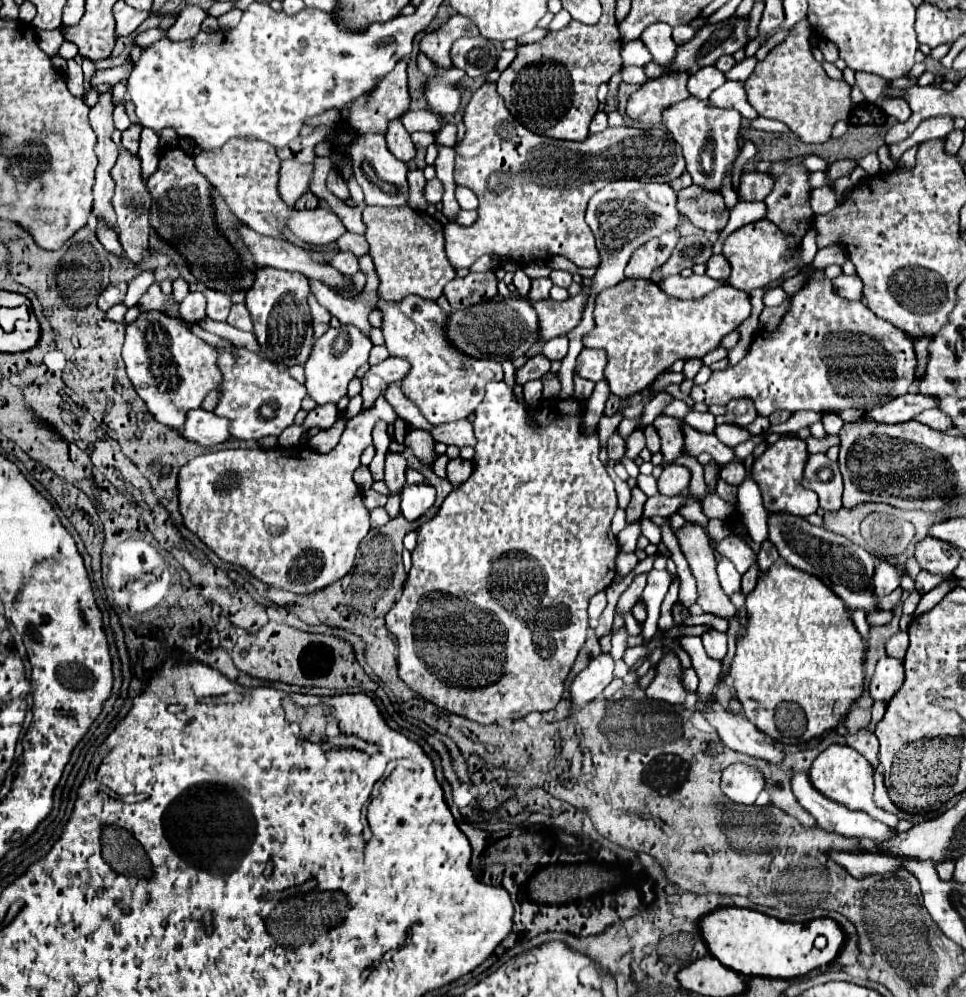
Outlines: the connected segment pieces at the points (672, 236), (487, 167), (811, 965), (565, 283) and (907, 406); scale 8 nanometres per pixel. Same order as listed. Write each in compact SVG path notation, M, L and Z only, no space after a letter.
M670 230L670 234L662 234L662 238L654 238L650 242L646 242L644 246L640 246L628 266L626 266L626 278L644 278L648 280L650 274L660 268L666 258L670 258L670 250L674 250L676 242L678 242L678 230Z
M482 84L470 98L464 114L466 134L462 142L456 144L456 184L470 188L478 200L478 220L472 226L446 224L446 256L450 264L458 268L470 268L474 260L484 254L496 256L500 260L514 260L520 266L536 260L546 260L556 254L566 256L578 268L596 268L600 264L600 254L594 244L594 235L586 226L584 212L586 202L604 182L636 178L640 182L674 182L684 172L684 158L680 146L664 130L638 130L638 128L606 128L600 134L590 134L584 142L550 140L526 130L520 122L510 118L502 98L498 98L496 84Z
M724 906L702 916L698 930L714 958L718 958L726 968L746 976L798 978L818 966L832 964L844 944L844 932L830 918L818 918L802 926L780 922L756 910L732 906Z
M552 270L550 280L552 280L556 286L568 288L568 286L572 284L572 274L570 274L570 272L564 272L564 270Z
M908 392L904 396L898 396L892 402L886 402L882 406L868 410L868 414L882 424L900 424L900 422L912 420L916 414L932 406L934 406L934 398L920 398L920 394Z

